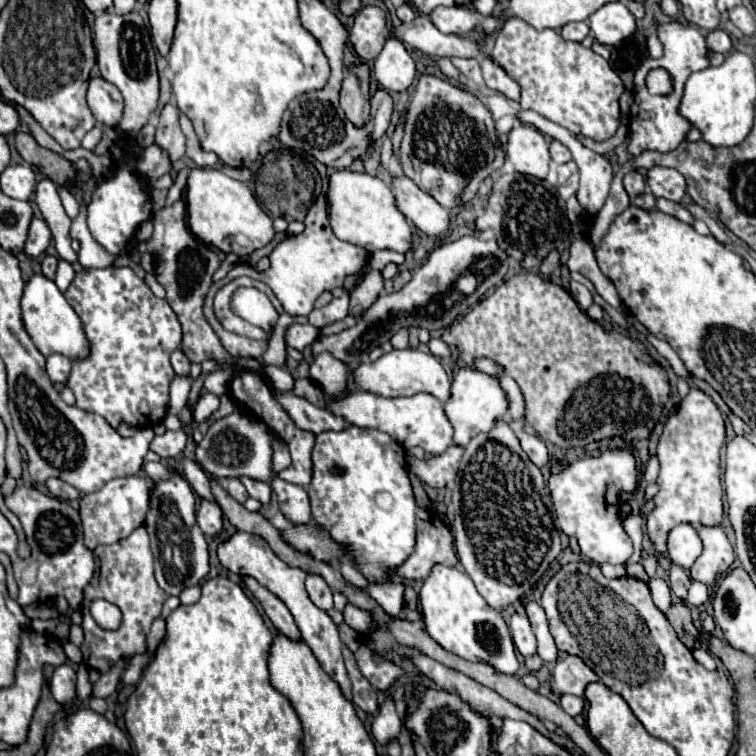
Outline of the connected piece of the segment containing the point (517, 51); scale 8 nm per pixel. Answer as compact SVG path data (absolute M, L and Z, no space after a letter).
M510 17L504 23L504 27L496 39L492 57L514 81L520 83L520 87L522 87L520 107L522 109L532 109L532 111L540 113L542 117L566 127L570 133L584 135L594 141L606 141L616 133L616 129L620 125L618 99L624 93L624 85L622 85L620 77L612 71L608 61L602 59L600 55L596 55L592 49L586 49L580 43L562 39L560 33L554 29L536 31L526 21L518 19L518 17Z

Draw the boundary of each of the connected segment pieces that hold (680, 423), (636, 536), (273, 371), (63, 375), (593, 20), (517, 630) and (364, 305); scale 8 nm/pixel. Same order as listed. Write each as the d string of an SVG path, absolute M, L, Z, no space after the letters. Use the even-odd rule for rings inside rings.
M692 387L680 401L678 411L668 419L658 443L660 475L658 495L654 497L654 511L646 517L648 535L656 551L666 555L668 531L678 523L702 523L716 527L722 523L722 483L720 483L720 449L726 439L724 419L714 401L700 389Z
M638 513L638 515L630 515L628 519L624 519L624 531L628 533L628 537L632 539L634 543L634 553L632 557L626 561L626 565L630 563L638 563L640 561L640 555L642 555L642 521L644 521L644 515Z
M268 365L264 369L264 377L270 381L270 385L274 385L274 389L280 389L280 391L292 391L294 389L294 377L286 367Z
M58 353L48 355L46 371L48 371L48 377L52 379L52 383L66 383L70 377L70 369L72 369L72 363L68 357L58 355Z
M622 1L606 3L594 15L590 15L588 21L596 41L608 47L618 45L636 33L636 19Z
M514 613L510 619L510 631L512 631L514 647L520 651L522 657L536 655L536 637L532 633L532 627L526 615Z
M370 271L362 283L350 293L350 315L360 319L364 311L368 311L368 307L378 299L380 291L384 287L384 279L380 271Z

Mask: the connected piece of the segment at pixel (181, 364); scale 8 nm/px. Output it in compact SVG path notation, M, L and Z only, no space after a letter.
M176 349L172 353L172 367L178 375L188 375L190 373L190 361L186 359L186 355L180 349Z

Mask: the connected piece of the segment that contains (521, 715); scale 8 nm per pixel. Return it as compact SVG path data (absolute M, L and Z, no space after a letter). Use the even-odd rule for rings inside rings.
M416 655L416 657L412 657L412 663L414 663L414 667L418 669L418 671L422 671L438 689L446 689L448 693L456 693L458 697L462 697L462 701L466 701L470 707L474 707L474 711L478 711L480 715L486 715L486 717L498 717L498 719L504 719L504 717L510 717L510 719L520 719L520 721L526 721L526 723L530 723L532 727L536 727L540 733L546 733L546 727L542 725L542 721L538 719L538 717L534 717L534 715L530 715L528 711L524 711L524 709L520 709L518 705L514 705L514 703L510 703L508 699L504 699L502 695L498 695L496 691L492 691L492 689L488 689L488 687L484 687L484 685L480 685L478 681L474 681L474 679L470 679L468 675L464 675L464 673L460 673L460 671L454 671L454 669L450 669L450 667L446 667L446 665L442 665L442 663L438 663L438 661L434 661L434 659L430 659L430 657L426 657L426 655Z

